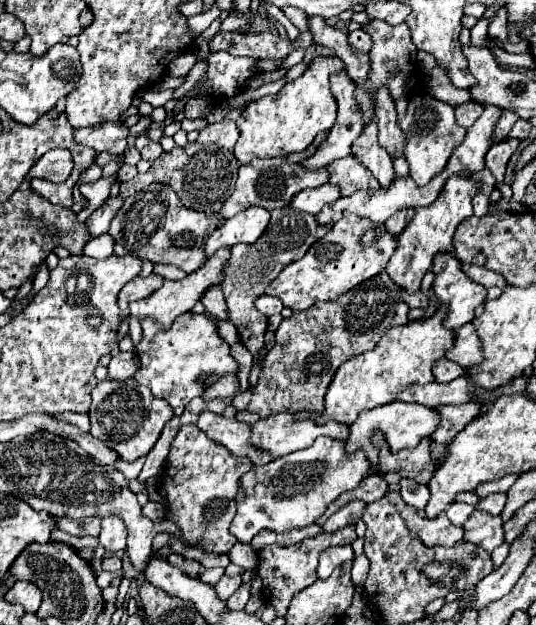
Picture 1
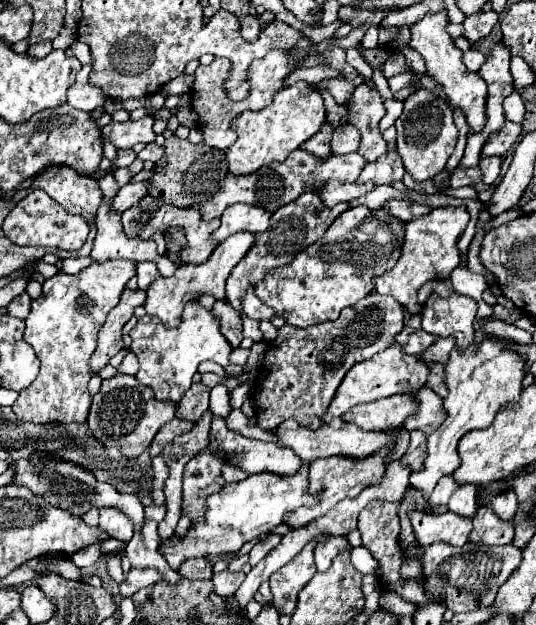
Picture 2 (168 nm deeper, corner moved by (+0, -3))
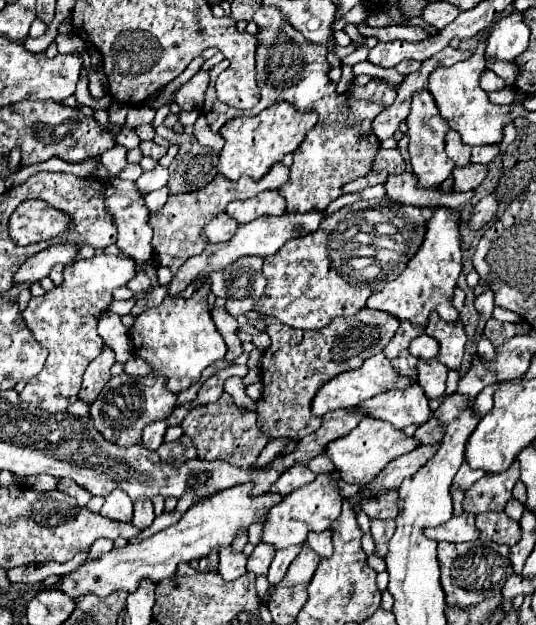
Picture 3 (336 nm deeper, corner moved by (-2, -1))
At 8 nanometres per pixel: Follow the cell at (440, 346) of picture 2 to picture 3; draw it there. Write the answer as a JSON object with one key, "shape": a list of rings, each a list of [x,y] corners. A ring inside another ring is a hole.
{"shape":[[[422,334],[410,342],[408,352],[416,358],[434,358],[438,352],[438,342],[434,342],[434,338]]]}

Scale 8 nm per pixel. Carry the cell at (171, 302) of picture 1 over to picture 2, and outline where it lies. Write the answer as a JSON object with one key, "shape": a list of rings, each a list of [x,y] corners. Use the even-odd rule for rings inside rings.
{"shape":[[[238,232],[238,234],[230,236],[228,240],[224,240],[222,244],[218,244],[216,250],[212,252],[212,256],[204,264],[184,264],[184,266],[178,266],[174,276],[170,276],[170,278],[160,276],[148,288],[148,298],[144,302],[146,314],[154,314],[168,328],[176,328],[182,322],[182,308],[190,300],[196,300],[196,298],[200,298],[204,294],[210,294],[216,300],[222,300],[224,298],[226,278],[230,276],[232,268],[244,258],[244,254],[250,250],[252,244],[254,244],[254,236],[250,232]]]}

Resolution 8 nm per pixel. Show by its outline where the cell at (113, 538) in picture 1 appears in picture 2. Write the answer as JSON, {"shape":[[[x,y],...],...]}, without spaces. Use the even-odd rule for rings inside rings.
{"shape":[[[116,508],[100,510],[100,528],[112,538],[128,544],[130,536],[134,536],[134,524]]]}

